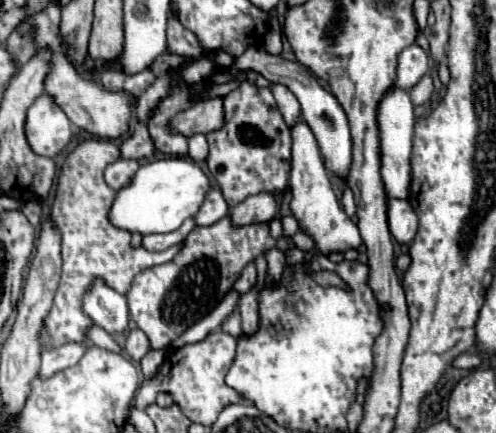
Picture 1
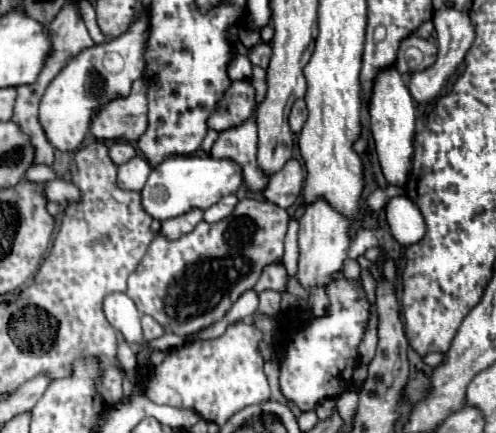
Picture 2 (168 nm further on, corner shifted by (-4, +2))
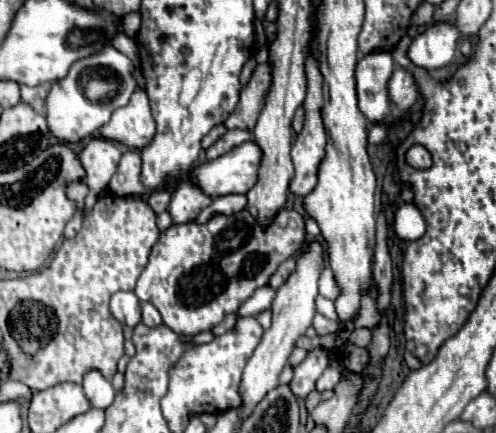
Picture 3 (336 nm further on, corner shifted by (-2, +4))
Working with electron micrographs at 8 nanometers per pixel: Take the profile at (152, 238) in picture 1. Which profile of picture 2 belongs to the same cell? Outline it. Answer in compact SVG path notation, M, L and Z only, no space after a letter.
M191 210L189 214L183 214L181 218L171 218L169 222L163 222L159 234L165 236L167 240L177 240L177 238L189 234L201 220L203 220L203 212Z

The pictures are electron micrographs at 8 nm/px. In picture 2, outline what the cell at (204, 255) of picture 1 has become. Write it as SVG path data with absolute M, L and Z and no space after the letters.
M243 198L229 218L223 218L215 224L199 222L197 228L185 238L179 240L165 240L161 234L155 236L151 242L145 258L139 262L137 270L129 276L127 282L127 296L135 302L137 310L155 318L165 332L177 336L191 336L209 324L221 320L231 304L247 290L251 290L267 264L281 262L283 258L283 240L287 232L287 210L253 198Z

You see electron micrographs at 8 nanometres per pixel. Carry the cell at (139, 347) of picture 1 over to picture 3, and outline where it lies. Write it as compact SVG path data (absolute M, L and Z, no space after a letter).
M141 302L141 308L143 308L143 324L147 324L147 326L159 326L161 324L161 314L159 314L159 310L151 304L151 302Z

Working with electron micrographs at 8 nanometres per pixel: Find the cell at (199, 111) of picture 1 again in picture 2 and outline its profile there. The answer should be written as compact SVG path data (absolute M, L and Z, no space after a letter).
M249 80L233 82L223 94L223 98L217 102L217 108L209 114L207 126L211 130L221 132L221 130L243 124L255 108L253 96L255 94L253 94L253 86L249 84Z

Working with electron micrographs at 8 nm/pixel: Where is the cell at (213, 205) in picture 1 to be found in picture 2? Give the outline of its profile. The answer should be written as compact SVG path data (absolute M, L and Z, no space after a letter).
M235 194L223 196L217 204L213 204L209 210L205 210L205 222L219 222L221 218L229 216L233 212L235 204L237 204L237 196Z

